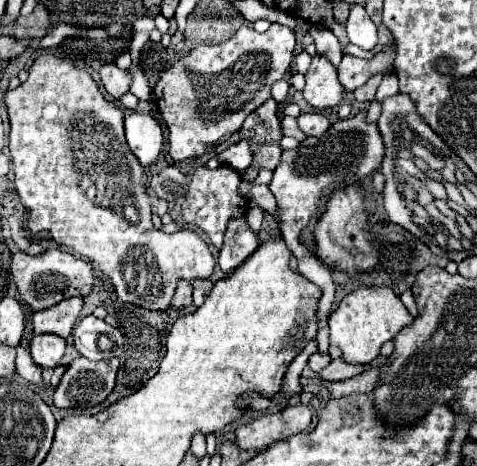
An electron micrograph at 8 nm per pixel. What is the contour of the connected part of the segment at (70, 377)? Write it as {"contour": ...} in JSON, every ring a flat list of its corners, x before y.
{"contour":[[79,356,71,362,55,388,53,404,57,408,87,408,101,404,115,388,117,368,117,358,93,362]]}

